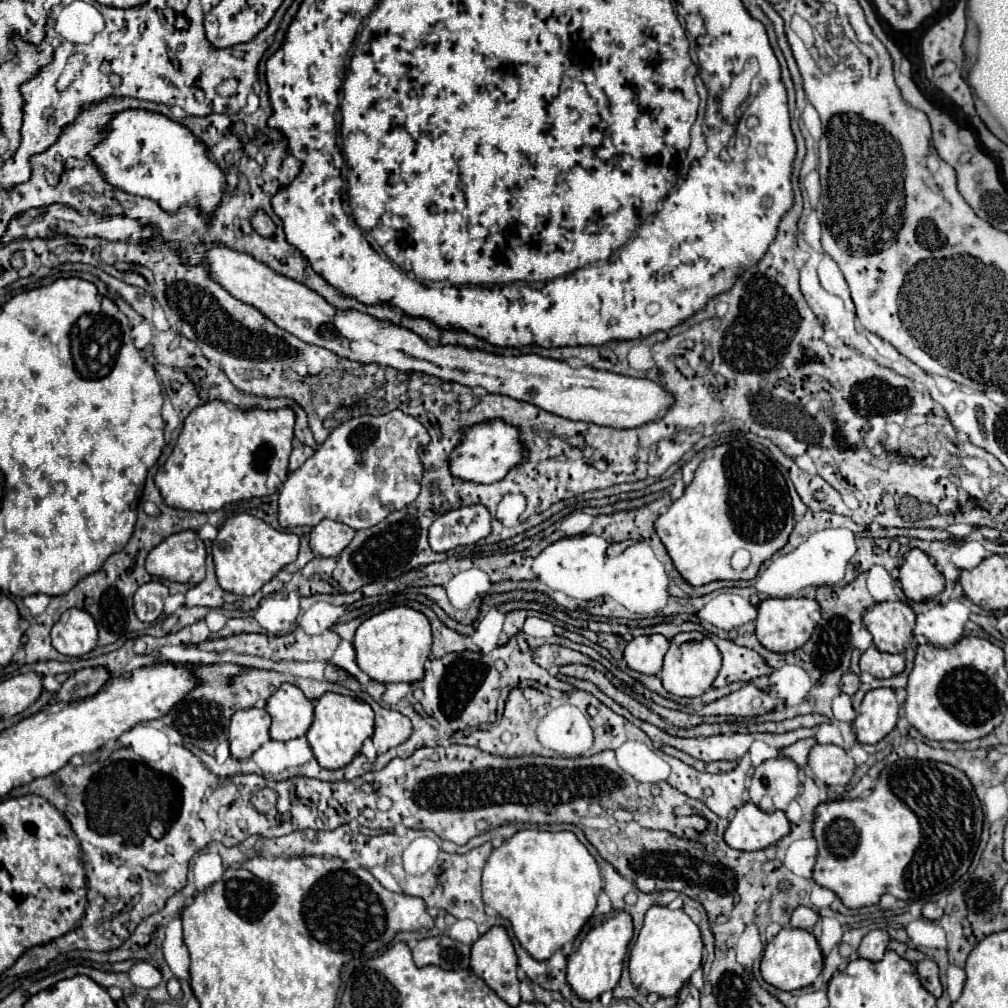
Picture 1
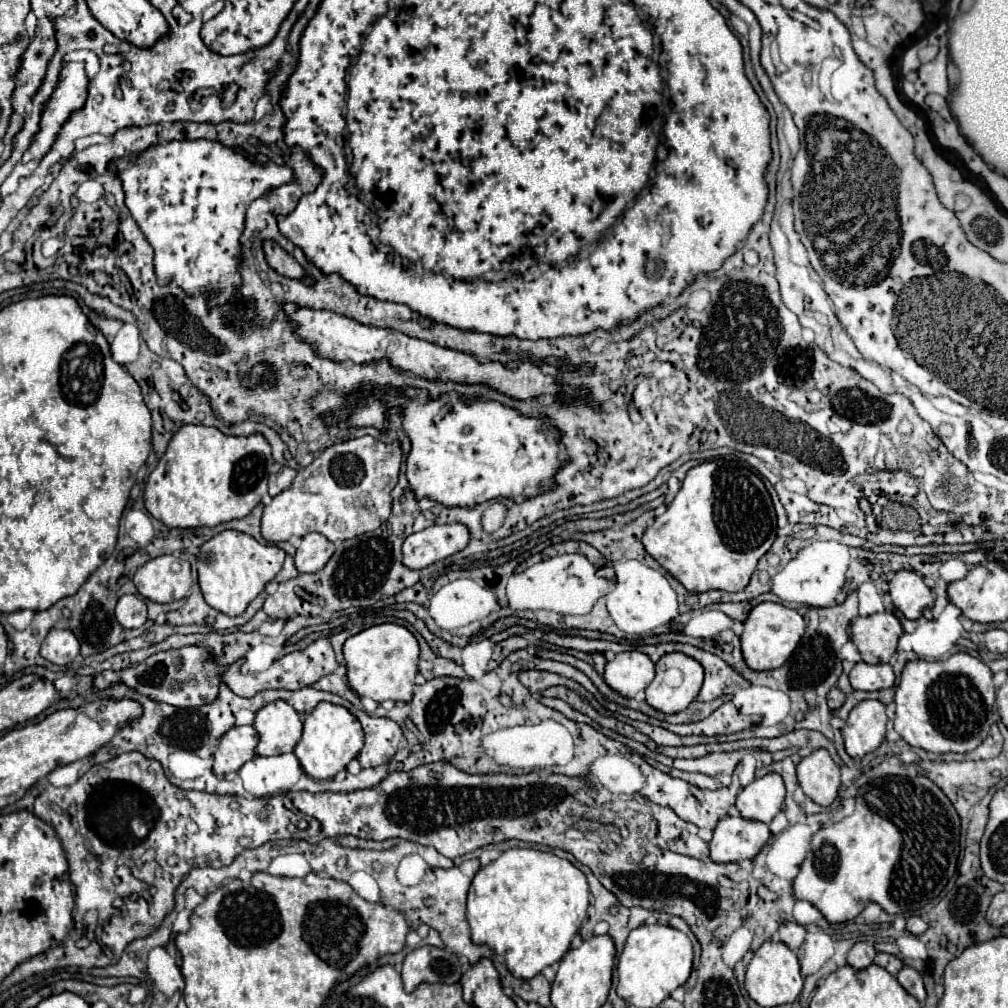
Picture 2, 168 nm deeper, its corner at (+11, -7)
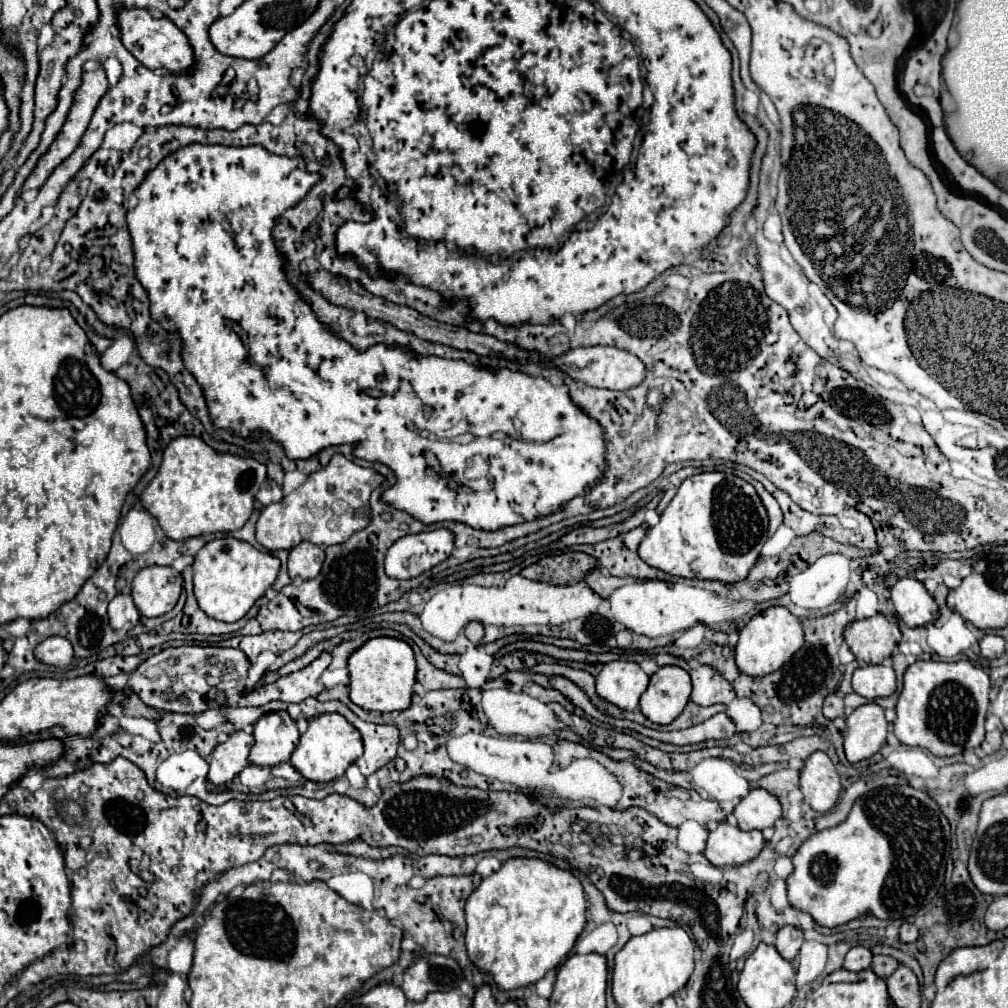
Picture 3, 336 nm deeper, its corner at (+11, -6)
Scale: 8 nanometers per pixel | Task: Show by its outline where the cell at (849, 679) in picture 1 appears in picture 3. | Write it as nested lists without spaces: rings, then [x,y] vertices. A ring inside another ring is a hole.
[[[829,695],[825,697],[825,703],[823,703],[823,715],[827,719],[835,719],[835,717],[843,717],[843,699],[839,695]]]

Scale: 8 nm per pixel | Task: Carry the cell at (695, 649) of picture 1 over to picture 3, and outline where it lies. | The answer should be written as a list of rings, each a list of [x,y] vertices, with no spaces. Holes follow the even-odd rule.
[[[661,667],[657,673],[651,675],[649,687],[641,695],[639,707],[641,713],[657,723],[669,725],[675,721],[685,705],[689,703],[691,695],[691,677],[681,667]]]

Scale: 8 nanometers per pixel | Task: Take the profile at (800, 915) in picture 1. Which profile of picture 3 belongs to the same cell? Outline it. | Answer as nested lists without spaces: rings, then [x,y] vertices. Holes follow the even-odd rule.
[[[785,925],[785,927],[779,929],[779,933],[777,933],[775,949],[779,951],[779,955],[781,955],[783,959],[791,961],[791,959],[799,953],[803,941],[805,941],[805,939],[803,939],[803,931],[801,931],[801,929],[797,929],[797,927],[793,927],[793,925]]]

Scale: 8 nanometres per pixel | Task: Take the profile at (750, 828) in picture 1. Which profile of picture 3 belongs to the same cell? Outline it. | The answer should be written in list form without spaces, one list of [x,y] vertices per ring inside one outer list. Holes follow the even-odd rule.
[[[727,821],[719,823],[717,829],[709,833],[707,847],[703,855],[715,867],[723,865],[743,865],[755,859],[765,845],[761,831],[741,831]]]

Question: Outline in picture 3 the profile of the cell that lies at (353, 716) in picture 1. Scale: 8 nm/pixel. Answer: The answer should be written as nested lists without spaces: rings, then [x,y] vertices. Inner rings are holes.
[[[325,713],[309,721],[309,729],[301,735],[299,745],[295,747],[289,763],[307,779],[315,783],[327,783],[339,779],[347,767],[363,755],[363,739],[361,733],[345,721],[339,713]]]

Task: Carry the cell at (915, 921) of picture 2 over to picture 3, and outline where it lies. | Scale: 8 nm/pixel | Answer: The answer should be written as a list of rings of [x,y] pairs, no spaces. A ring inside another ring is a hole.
[[[903,923],[903,925],[901,925],[901,929],[899,929],[899,939],[901,939],[903,943],[913,943],[913,941],[917,941],[917,937],[919,937],[919,931],[917,931],[917,927],[915,927],[913,923]]]

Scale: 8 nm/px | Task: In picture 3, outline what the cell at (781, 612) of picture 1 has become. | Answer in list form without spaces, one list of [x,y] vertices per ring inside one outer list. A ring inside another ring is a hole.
[[[769,607],[763,613],[751,617],[751,621],[739,631],[739,641],[735,645],[737,669],[749,677],[765,677],[781,669],[803,645],[801,621],[791,615],[785,607]]]

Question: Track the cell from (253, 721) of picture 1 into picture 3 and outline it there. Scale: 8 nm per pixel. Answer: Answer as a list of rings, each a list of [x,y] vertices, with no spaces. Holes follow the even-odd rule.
[[[235,731],[229,735],[227,743],[221,743],[209,755],[207,779],[213,785],[225,785],[235,775],[239,775],[249,765],[249,749],[253,747],[253,737],[245,731]]]

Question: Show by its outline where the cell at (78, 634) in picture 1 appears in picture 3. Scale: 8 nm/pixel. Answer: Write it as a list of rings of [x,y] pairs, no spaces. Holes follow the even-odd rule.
[[[49,637],[35,647],[35,659],[45,665],[67,667],[73,659],[73,647],[65,637]]]

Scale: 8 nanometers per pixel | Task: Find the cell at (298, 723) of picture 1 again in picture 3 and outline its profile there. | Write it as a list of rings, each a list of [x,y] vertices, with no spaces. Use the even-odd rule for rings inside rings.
[[[285,711],[267,713],[255,723],[255,745],[249,753],[249,763],[257,767],[275,767],[289,761],[299,743],[295,721]]]

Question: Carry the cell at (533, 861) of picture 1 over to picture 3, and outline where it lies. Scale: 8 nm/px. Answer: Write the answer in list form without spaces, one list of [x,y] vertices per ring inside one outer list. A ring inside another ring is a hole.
[[[509,859],[499,871],[483,879],[467,899],[467,955],[479,971],[493,975],[493,981],[501,991],[533,985],[569,955],[577,937],[585,929],[585,913],[585,893],[573,873],[561,871],[541,859]]]

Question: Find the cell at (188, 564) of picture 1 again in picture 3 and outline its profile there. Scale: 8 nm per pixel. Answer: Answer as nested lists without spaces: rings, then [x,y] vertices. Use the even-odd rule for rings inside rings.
[[[145,567],[141,569],[131,587],[135,607],[143,617],[161,617],[169,613],[183,589],[183,577],[173,567]]]

